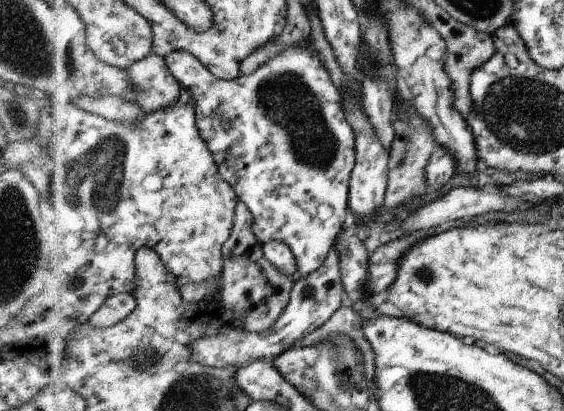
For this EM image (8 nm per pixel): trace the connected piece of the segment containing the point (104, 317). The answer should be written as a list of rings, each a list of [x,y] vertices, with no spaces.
[[[122,293],[108,298],[103,308],[91,318],[90,322],[96,328],[112,328],[124,322],[137,307],[134,293]]]

